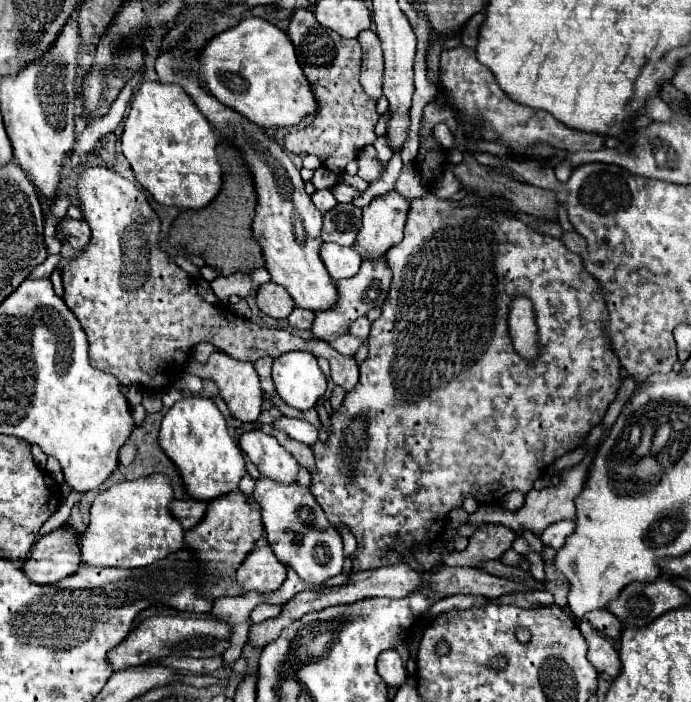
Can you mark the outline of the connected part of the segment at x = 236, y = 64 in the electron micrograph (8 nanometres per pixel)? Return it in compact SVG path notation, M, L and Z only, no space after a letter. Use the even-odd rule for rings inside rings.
M249 17L249 19L243 19L237 27L223 31L221 35L217 35L215 39L207 43L199 61L201 61L201 75L207 83L207 89L221 103L231 105L237 113L245 115L249 121L257 123L259 127L293 127L303 117L317 111L315 109L317 97L313 95L311 85L297 63L297 55L295 55L295 47L291 39L287 37L285 31L281 31L279 27L275 27L273 23L265 19Z

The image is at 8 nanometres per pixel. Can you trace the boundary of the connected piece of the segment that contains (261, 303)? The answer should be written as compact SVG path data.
M269 281L257 289L257 307L269 317L287 319L295 307L295 303L281 285Z

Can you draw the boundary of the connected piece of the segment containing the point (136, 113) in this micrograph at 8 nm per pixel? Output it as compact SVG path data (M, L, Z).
M145 81L131 101L121 143L135 179L161 205L201 209L221 189L221 167L215 153L217 137L179 85Z

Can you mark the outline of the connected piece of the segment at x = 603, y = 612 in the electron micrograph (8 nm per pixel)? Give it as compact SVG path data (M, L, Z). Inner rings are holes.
M599 609L599 611L591 611L583 617L587 623L591 623L599 633L603 633L609 639L619 639L621 635L621 619L617 619L613 613L609 613L607 609Z

